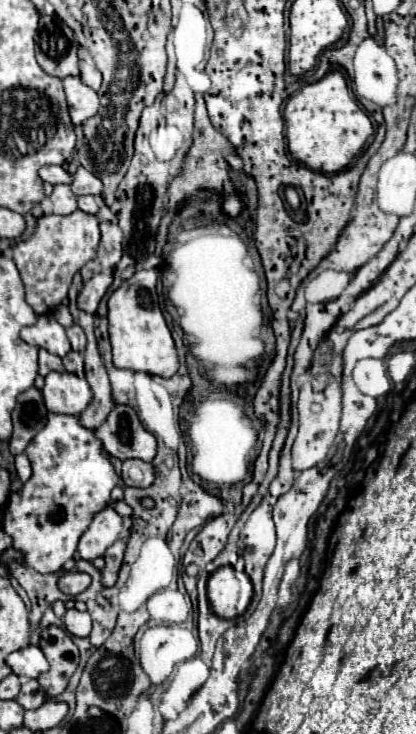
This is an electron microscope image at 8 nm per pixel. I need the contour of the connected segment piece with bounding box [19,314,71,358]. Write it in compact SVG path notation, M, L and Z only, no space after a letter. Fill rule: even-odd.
M53 314L37 316L37 322L33 326L23 328L19 336L27 344L45 348L51 354L59 354L61 358L67 354L67 350L71 350L71 344L67 342L67 336L65 336L65 328L53 318Z

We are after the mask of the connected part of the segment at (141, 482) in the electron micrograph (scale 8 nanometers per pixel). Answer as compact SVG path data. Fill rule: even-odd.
M125 460L121 478L125 486L137 486L137 488L147 488L155 480L155 470L149 462L143 460Z

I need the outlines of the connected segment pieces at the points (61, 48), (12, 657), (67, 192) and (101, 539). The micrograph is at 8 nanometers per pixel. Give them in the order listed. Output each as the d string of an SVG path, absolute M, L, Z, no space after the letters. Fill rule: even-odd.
M43 14L39 18L39 28L35 34L35 52L37 62L51 76L65 78L79 74L77 60L77 42L73 30L61 22L57 16Z
M27 646L23 650L11 652L7 656L7 664L17 676L27 676L27 678L37 678L39 674L49 670L49 662L39 646Z
M69 184L53 186L53 192L51 192L49 198L53 202L55 214L71 214L71 212L77 210L77 196L71 192Z
M107 506L99 514L95 514L87 532L79 540L79 554L83 560L95 560L97 556L105 556L105 550L117 540L121 532L121 516Z

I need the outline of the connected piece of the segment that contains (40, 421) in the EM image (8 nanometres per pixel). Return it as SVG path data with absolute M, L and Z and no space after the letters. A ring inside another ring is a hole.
M33 386L17 396L17 406L11 412L13 434L9 438L11 454L21 454L27 442L47 424L47 408L41 392Z

